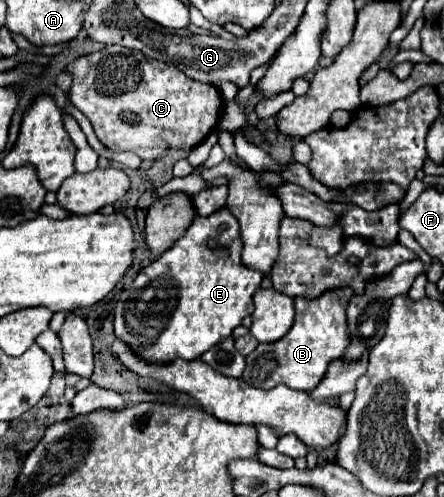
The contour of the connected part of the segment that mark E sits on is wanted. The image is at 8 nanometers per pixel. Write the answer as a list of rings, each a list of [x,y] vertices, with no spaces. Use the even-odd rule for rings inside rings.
[[[224,207],[208,217],[196,217],[194,223],[188,227],[188,231],[156,261],[146,265],[132,285],[120,293],[120,299],[114,307],[114,333],[118,339],[122,339],[134,355],[140,359],[154,363],[154,365],[166,365],[174,359],[198,359],[216,343],[230,337],[232,331],[242,323],[246,315],[252,315],[252,295],[260,287],[262,273],[252,271],[240,263],[240,251],[242,251],[242,239],[238,231],[236,217]],[[226,225],[224,231],[220,227]],[[208,239],[220,241],[226,249],[212,251],[208,249]]]

